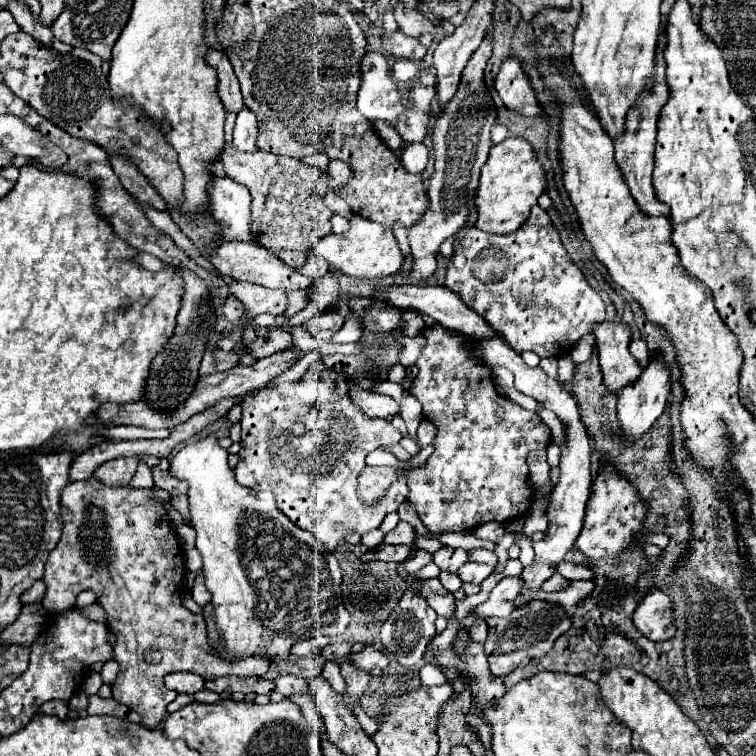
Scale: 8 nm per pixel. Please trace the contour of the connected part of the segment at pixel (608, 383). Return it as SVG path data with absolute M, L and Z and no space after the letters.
M622 323L594 325L596 349L602 369L602 383L610 393L634 385L642 373L640 363L630 355L630 329Z

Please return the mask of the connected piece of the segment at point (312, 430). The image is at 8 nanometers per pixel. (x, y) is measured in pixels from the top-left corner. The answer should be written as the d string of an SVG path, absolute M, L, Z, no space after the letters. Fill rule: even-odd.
M310 370L298 383L282 383L272 389L262 389L256 395L244 397L242 403L242 449L238 451L238 465L234 469L234 475L238 483L252 487L256 491L268 489L276 497L276 505L282 507L282 513L290 517L300 529L310 531L320 543L324 543L330 551L346 541L348 535L358 533L364 535L372 529L376 529L386 513L392 513L398 509L398 505L406 499L404 489L388 489L386 497L380 497L376 503L366 505L356 495L356 479L366 467L364 459L370 451L392 445L400 441L400 431L392 427L388 419L370 419L366 417L348 397L346 393L346 381L344 375L326 370L314 373ZM300 421L306 425L304 437L292 437L288 435L288 427Z

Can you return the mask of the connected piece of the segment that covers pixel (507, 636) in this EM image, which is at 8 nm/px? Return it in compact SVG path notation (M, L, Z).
M530 601L530 605L518 607L508 619L496 619L492 617L488 623L488 639L486 639L486 655L490 663L490 671L498 677L510 673L514 667L542 657L550 651L552 643L568 631L570 617L554 603L544 601Z

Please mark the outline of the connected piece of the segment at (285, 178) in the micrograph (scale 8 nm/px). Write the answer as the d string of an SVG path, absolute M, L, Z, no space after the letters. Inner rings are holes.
M232 143L224 145L220 161L226 175L232 181L248 187L252 195L252 229L260 245L270 249L294 249L306 253L308 249L316 247L318 239L332 233L332 211L324 205L322 195L310 193L310 189L320 183L320 171L316 167L310 167L292 157L266 153L262 149L244 153Z

